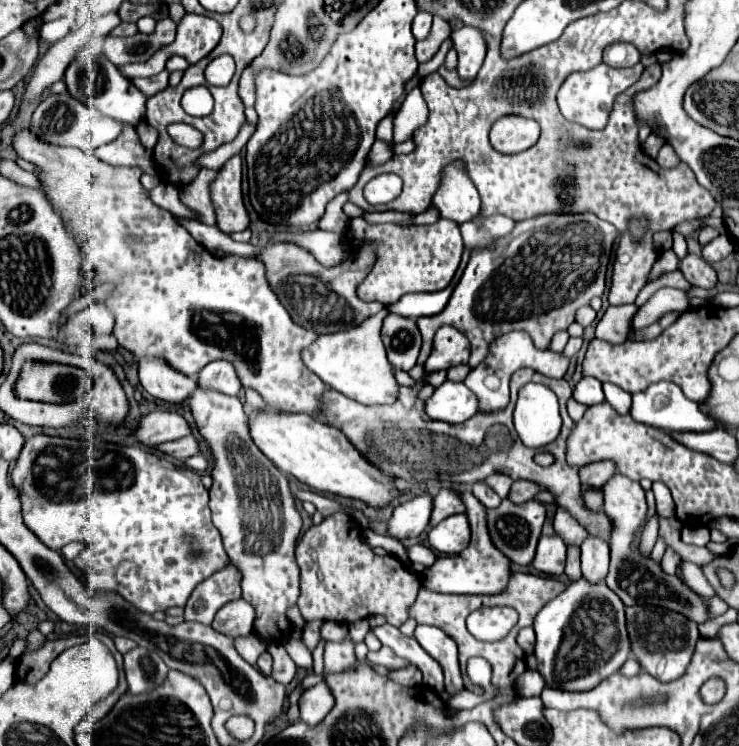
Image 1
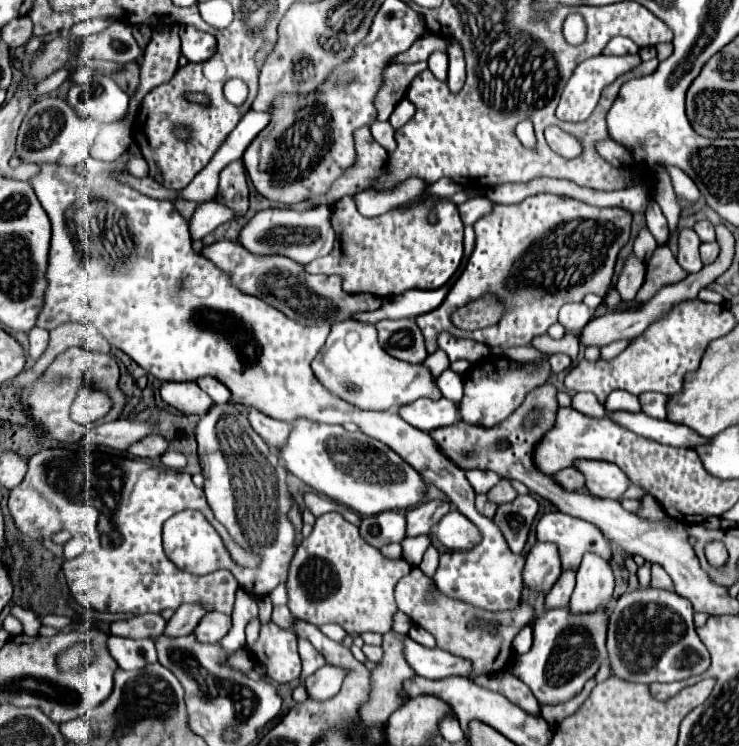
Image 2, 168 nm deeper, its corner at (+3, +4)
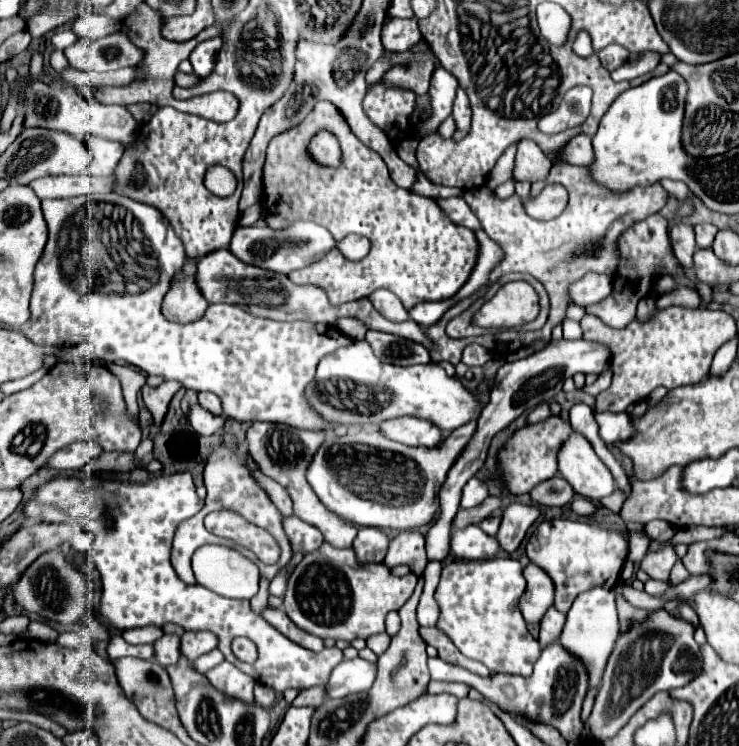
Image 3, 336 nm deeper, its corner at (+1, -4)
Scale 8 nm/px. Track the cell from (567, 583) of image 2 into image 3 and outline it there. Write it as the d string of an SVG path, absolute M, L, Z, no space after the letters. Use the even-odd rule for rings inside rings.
M550 607L546 615L540 621L540 645L550 645L550 641L556 641L562 633L562 627L566 623L566 613L558 611L556 607Z

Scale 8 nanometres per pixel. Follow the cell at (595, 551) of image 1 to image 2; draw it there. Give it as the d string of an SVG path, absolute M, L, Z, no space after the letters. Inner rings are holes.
M586 553L576 575L576 589L570 597L570 613L594 613L598 609L608 611L612 607L610 605L612 591L614 591L614 575L612 575L612 567L608 565L608 561L594 553Z

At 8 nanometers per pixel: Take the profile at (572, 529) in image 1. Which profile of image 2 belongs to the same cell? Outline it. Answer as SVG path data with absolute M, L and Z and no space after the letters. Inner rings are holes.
M546 513L536 525L536 539L546 543L556 543L562 569L576 571L584 553L596 553L606 561L612 559L612 549L604 533L596 529L596 525L574 519L566 513Z

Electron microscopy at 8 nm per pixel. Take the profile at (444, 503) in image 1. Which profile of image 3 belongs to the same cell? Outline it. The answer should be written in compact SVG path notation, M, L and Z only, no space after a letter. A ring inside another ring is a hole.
M400 531L392 541L388 555L384 559L386 567L396 567L396 565L408 565L412 573L420 575L426 567L426 551L424 551L424 535L420 531Z

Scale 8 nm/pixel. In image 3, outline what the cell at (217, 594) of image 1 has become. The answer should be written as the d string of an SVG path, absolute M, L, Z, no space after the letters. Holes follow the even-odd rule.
M164 635L154 643L156 649L156 661L166 667L174 665L180 657L180 635Z

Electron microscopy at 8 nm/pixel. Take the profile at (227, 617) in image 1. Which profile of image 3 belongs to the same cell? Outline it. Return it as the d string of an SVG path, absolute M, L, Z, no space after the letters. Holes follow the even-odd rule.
M186 631L182 635L182 655L196 661L200 655L218 647L218 637L212 631Z

